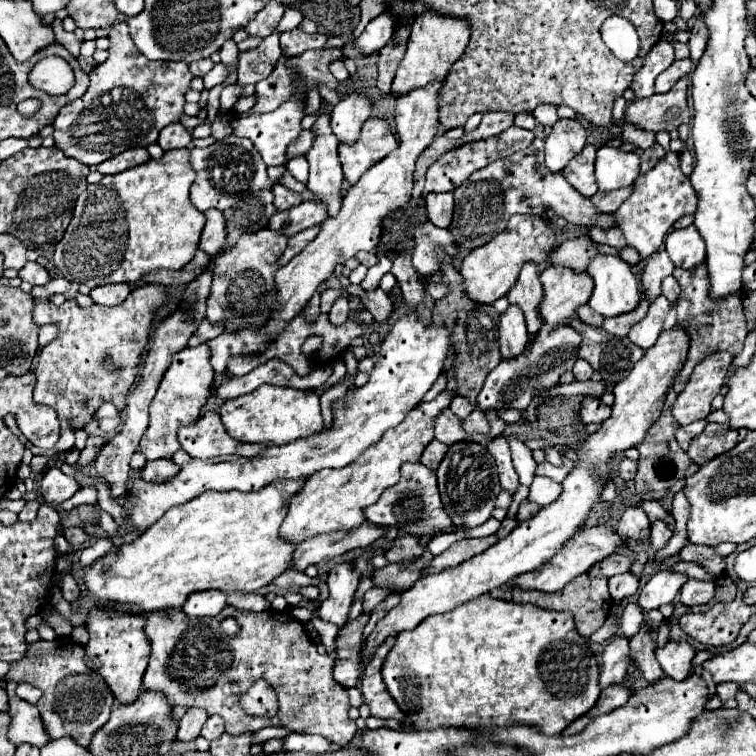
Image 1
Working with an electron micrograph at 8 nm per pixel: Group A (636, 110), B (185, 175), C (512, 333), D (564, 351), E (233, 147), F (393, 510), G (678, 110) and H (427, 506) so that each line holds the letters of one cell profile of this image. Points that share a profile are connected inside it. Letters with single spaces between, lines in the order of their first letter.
A G
B
C
D
E
F H

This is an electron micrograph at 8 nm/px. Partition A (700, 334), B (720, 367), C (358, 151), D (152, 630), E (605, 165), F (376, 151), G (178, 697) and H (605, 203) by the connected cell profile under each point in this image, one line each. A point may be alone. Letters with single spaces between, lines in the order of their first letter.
A
B
C F
D G
E
H

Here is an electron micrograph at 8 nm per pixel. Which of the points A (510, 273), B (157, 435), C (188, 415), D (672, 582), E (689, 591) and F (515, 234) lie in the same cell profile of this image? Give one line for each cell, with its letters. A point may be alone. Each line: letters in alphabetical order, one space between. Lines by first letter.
A F
B C
D
E

